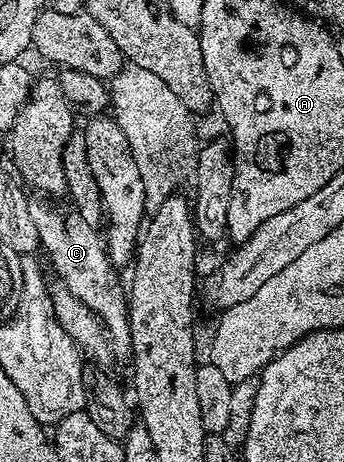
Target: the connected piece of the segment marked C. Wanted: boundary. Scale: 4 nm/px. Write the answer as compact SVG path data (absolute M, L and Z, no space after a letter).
M35 196L30 201L29 216L33 216L33 224L37 227L42 253L51 257L51 266L59 273L58 281L69 292L73 292L73 296L77 296L77 300L81 300L89 312L98 316L107 336L110 353L123 360L130 359L131 325L127 315L127 292L124 283L119 283L120 271L111 265L107 257L100 231L89 225L80 214L68 212L63 216L47 203L50 201L42 197Z

